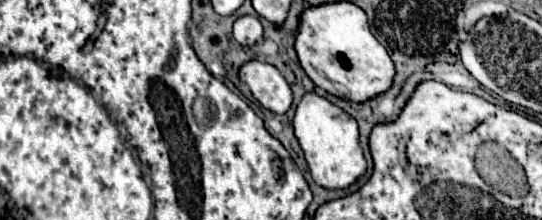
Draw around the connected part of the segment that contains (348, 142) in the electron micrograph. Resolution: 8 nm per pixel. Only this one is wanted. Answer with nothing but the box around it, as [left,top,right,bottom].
[295,94,367,190]

